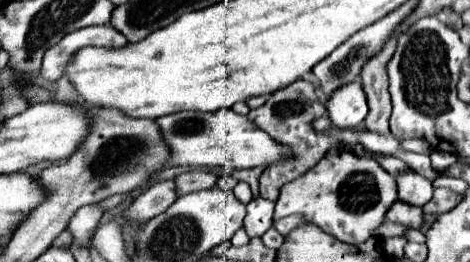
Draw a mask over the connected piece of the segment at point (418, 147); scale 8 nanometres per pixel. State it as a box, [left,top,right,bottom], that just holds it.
[401,139,431,154]

